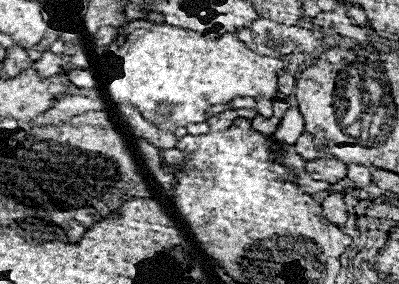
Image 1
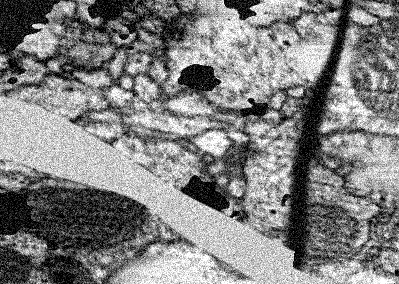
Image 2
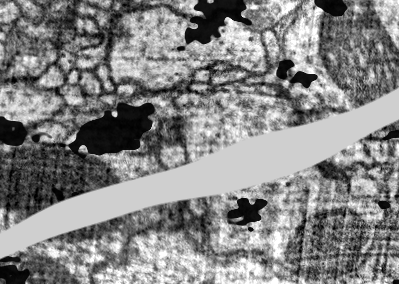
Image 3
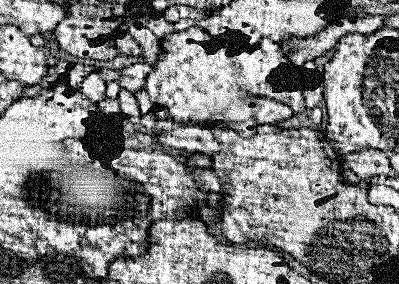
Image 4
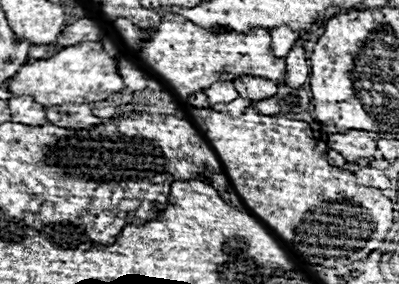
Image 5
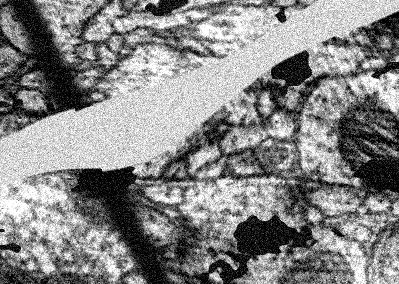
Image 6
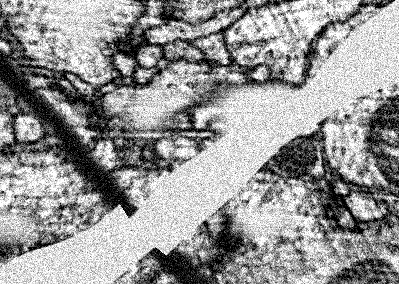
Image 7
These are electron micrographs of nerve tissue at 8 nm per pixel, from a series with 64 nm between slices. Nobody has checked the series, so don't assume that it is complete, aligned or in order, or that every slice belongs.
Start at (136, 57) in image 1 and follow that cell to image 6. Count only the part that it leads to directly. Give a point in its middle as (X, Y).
(156, 71)

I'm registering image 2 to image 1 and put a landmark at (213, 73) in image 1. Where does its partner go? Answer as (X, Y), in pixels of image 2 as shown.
(269, 61)

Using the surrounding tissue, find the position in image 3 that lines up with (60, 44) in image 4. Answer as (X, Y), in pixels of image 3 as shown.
(20, 33)

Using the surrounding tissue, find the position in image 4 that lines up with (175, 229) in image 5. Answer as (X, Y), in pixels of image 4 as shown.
(164, 267)

